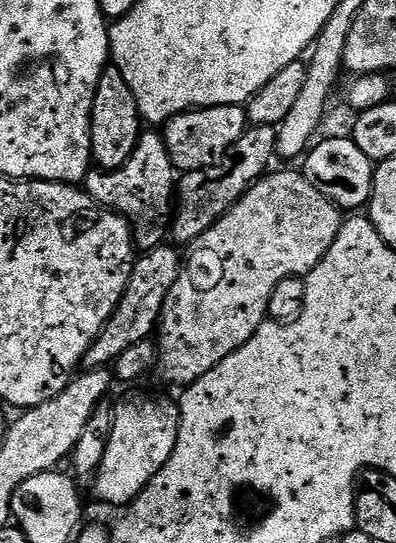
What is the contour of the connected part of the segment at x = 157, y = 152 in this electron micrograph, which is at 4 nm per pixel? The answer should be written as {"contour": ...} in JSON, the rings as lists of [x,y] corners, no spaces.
{"contour":[[[143,130],[132,157],[128,157],[120,169],[91,169],[86,172],[84,180],[87,195],[92,196],[103,209],[118,212],[130,223],[134,246],[142,253],[156,249],[167,238],[168,224],[172,219],[172,200],[176,195],[176,172],[168,157],[166,140],[154,131],[157,130]]]}

